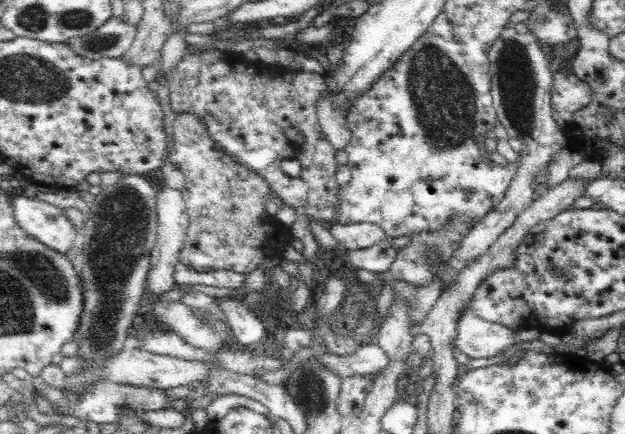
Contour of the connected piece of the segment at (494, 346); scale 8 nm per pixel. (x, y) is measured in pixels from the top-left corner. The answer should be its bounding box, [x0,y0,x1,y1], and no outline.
[455,306,519,359]

